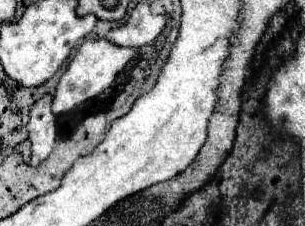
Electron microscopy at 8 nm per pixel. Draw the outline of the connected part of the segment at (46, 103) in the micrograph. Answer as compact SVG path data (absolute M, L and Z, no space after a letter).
M45 94L39 98L33 108L31 108L31 118L27 124L29 130L29 140L31 140L31 158L29 166L37 168L53 150L55 136L57 136L57 126L55 126L55 114L51 112L51 94Z

